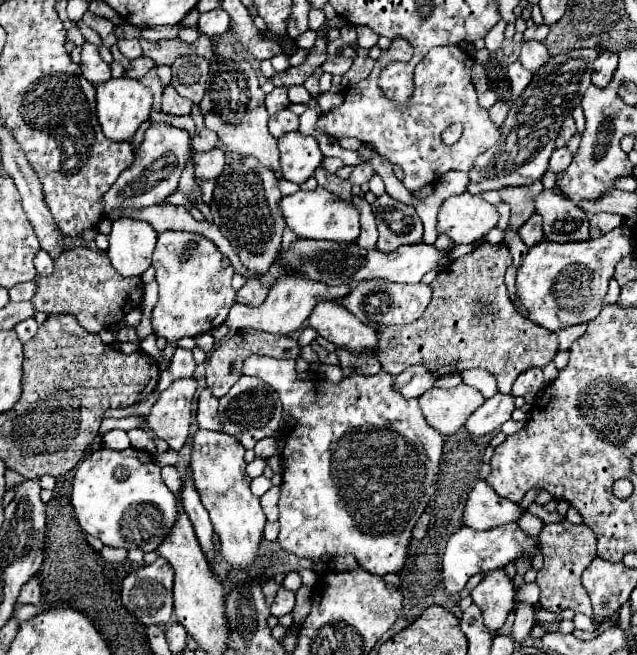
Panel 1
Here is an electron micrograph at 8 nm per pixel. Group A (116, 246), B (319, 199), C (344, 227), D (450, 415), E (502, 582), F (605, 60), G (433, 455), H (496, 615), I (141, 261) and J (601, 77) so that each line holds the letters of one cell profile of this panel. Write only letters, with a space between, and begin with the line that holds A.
A I
B C
D
E H
F J
G

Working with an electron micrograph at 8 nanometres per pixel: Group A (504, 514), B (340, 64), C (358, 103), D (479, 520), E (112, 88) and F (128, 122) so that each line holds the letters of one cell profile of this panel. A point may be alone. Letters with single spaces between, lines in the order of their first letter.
A D
B
C
E F

